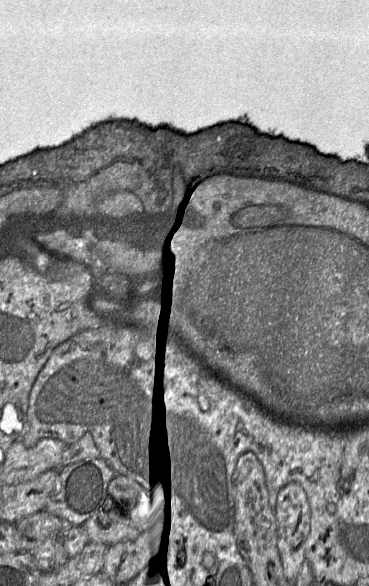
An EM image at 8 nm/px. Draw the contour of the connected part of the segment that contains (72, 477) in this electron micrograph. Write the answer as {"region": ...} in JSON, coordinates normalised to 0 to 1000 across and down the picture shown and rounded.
{"region":[[[274,780],[173,795],[157,802],[157,826],[119,870],[168,886],[179,896],[222,896],[260,875],[290,845],[295,823],[312,812],[312,804]]]}

